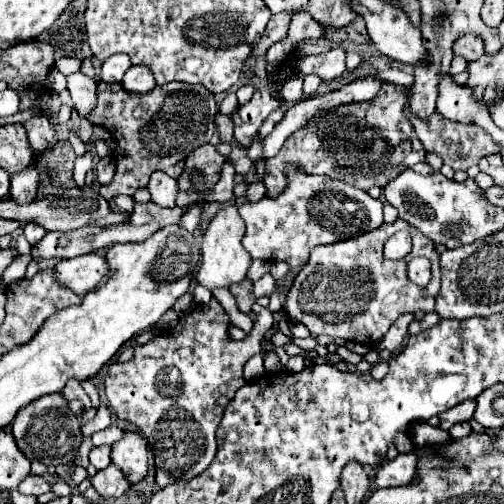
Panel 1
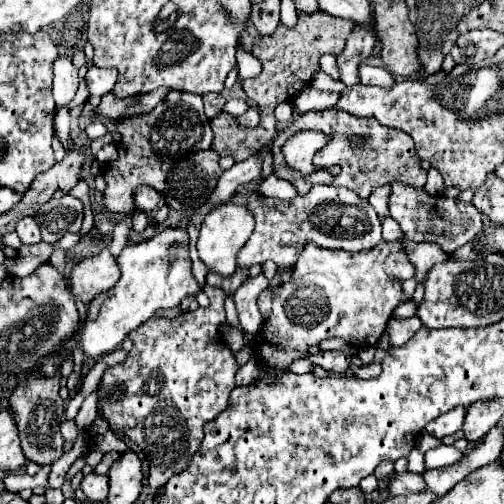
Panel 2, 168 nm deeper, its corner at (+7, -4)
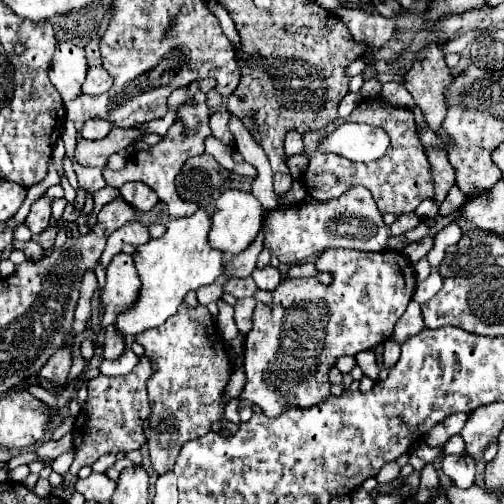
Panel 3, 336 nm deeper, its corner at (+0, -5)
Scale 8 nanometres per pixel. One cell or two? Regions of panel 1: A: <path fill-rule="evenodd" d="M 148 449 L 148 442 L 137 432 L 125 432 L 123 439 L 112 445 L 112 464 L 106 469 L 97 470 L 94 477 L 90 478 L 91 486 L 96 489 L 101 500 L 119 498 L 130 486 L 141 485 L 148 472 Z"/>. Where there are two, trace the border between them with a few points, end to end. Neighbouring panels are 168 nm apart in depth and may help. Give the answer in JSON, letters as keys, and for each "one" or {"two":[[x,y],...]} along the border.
{"A":{"two":[[112,464],[119,469],[130,485]]}}

